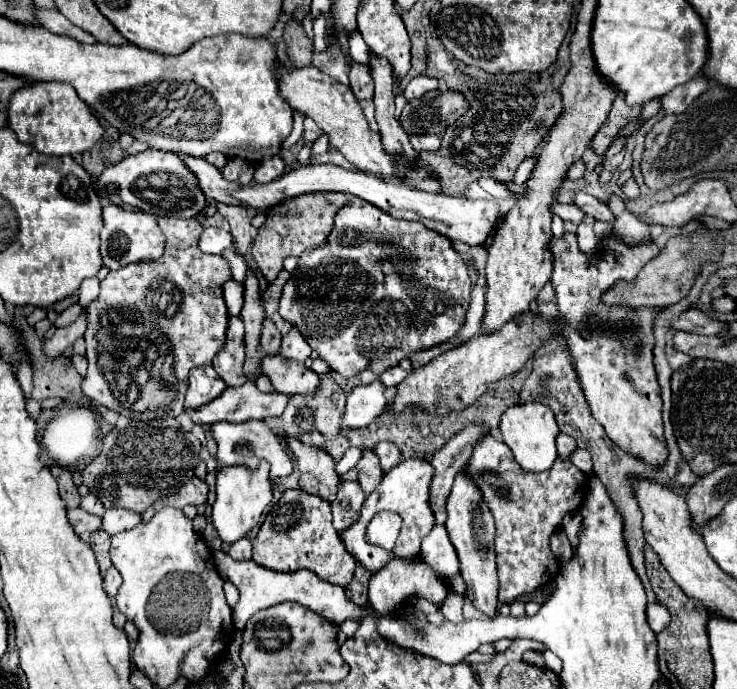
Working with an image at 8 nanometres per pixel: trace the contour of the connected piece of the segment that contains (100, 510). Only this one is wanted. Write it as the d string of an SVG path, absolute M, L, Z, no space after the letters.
M92 493L90 495L86 495L86 497L82 497L82 505L80 505L84 511L88 511L88 513L92 513L92 515L104 515L104 507L102 507L102 503L98 501L98 497L94 497Z

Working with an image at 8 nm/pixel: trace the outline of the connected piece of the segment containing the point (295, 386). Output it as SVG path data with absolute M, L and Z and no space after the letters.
M264 357L262 371L270 377L274 389L284 395L314 395L320 387L320 377L304 363L284 357Z

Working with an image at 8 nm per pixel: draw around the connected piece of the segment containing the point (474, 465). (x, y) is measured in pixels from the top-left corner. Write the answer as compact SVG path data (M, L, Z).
M486 433L472 449L464 465L466 477L480 489L496 523L496 555L500 579L500 603L512 603L550 583L560 569L560 561L550 551L550 535L560 527L564 515L576 511L588 493L588 475L572 461L570 453L577 448L575 439L559 433L556 438L558 459L548 471L524 471L512 457L506 443Z

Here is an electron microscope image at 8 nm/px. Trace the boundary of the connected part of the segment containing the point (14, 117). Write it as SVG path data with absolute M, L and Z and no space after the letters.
M60 81L30 83L12 93L8 103L8 127L12 127L20 143L30 143L44 155L78 155L94 147L102 137L102 127L90 113L90 107L70 85Z

